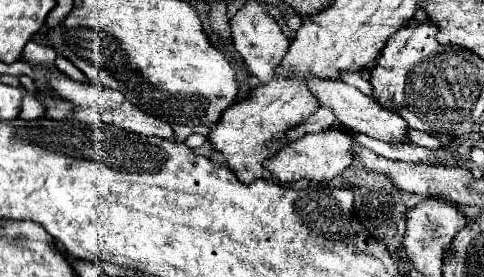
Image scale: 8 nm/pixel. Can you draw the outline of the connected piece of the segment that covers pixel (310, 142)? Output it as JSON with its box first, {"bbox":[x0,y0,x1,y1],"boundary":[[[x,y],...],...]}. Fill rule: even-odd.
{"bbox":[265,127,355,183],"boundary":[[[339,127],[329,129],[329,131],[321,131],[321,133],[307,133],[307,137],[301,137],[299,141],[285,145],[277,155],[273,155],[269,161],[265,161],[265,167],[281,183],[299,181],[299,179],[329,181],[329,179],[341,175],[353,163],[353,159],[355,159],[351,153],[353,143],[355,143],[355,137]]]}

